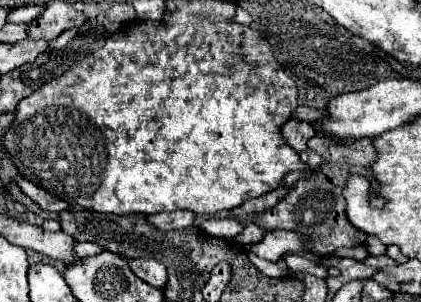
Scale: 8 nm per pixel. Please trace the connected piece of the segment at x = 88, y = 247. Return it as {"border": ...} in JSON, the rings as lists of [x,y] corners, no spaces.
{"border":[[[77,242],[75,244],[75,253],[80,258],[93,257],[105,250],[93,242]]]}

